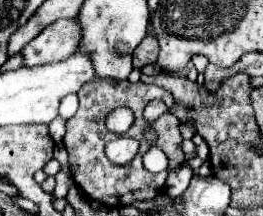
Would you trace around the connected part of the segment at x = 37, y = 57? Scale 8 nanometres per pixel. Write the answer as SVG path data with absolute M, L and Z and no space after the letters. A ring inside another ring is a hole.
M59 20L21 50L23 66L43 66L69 58L77 52L79 38L79 24L75 20Z

